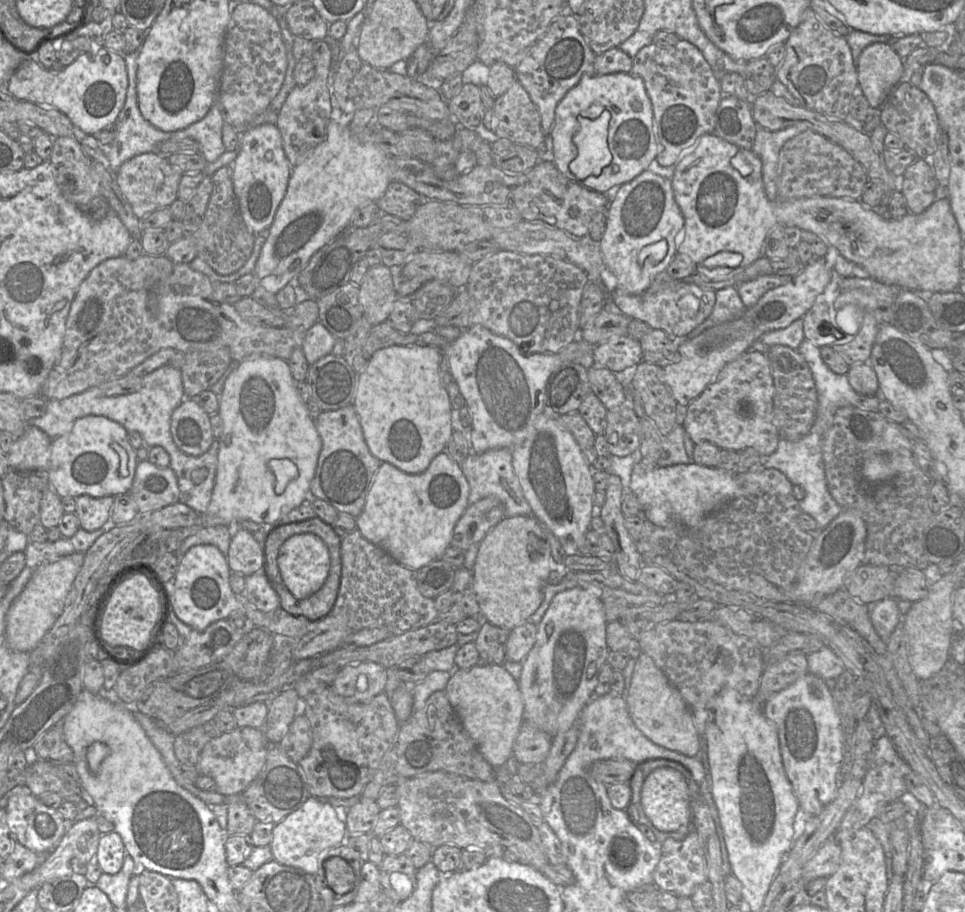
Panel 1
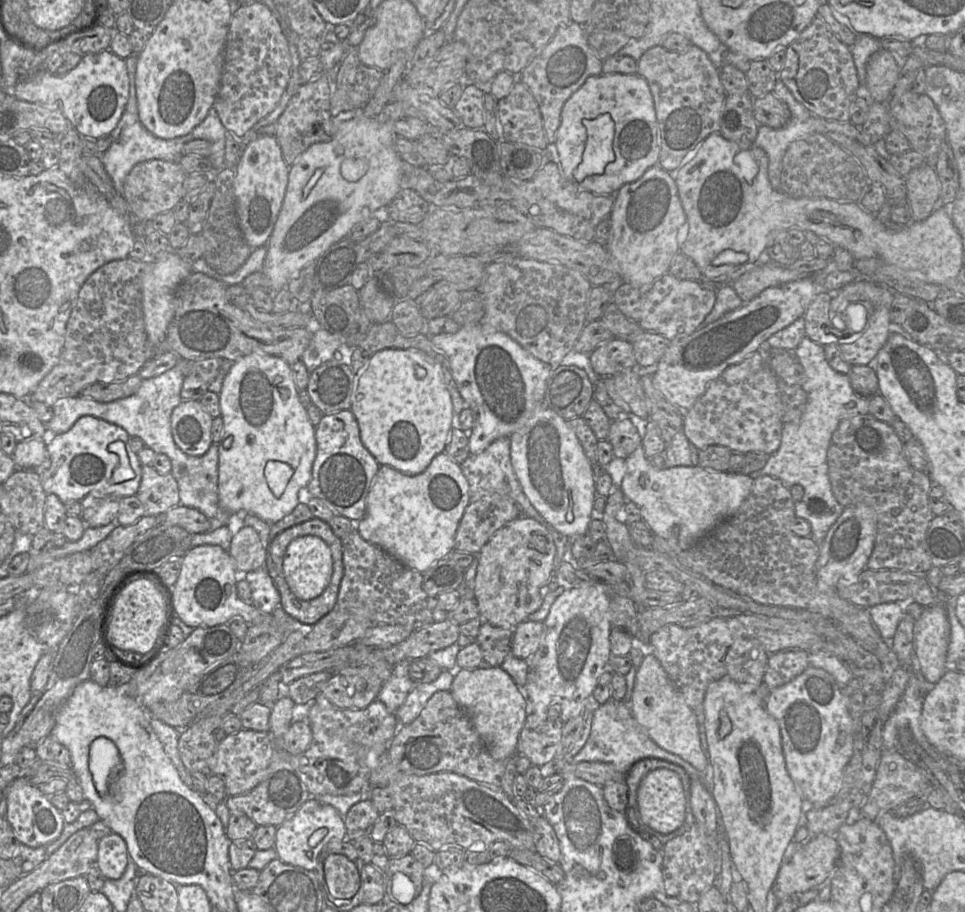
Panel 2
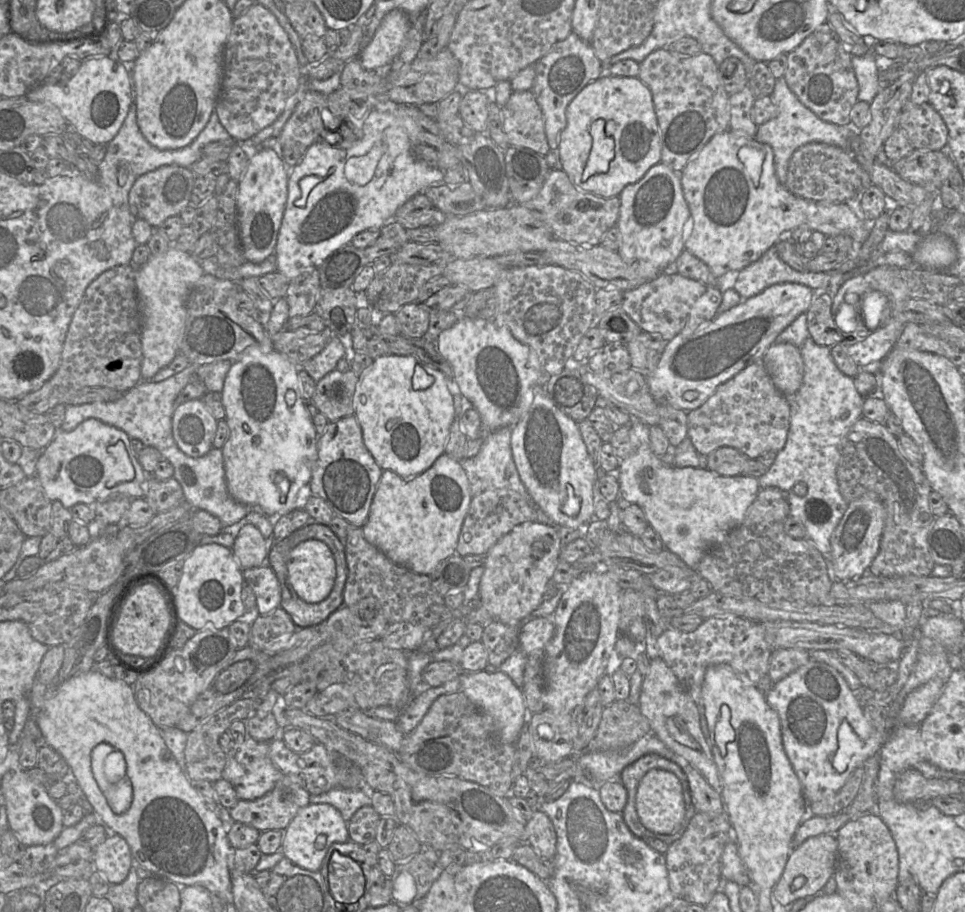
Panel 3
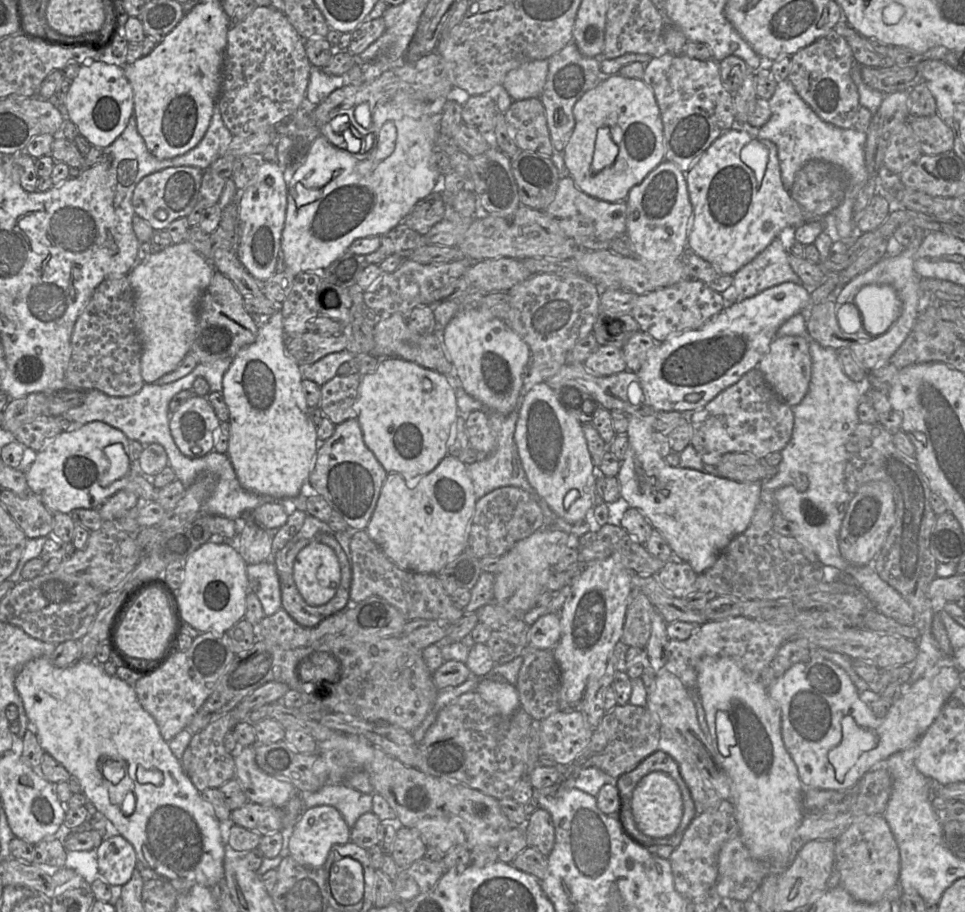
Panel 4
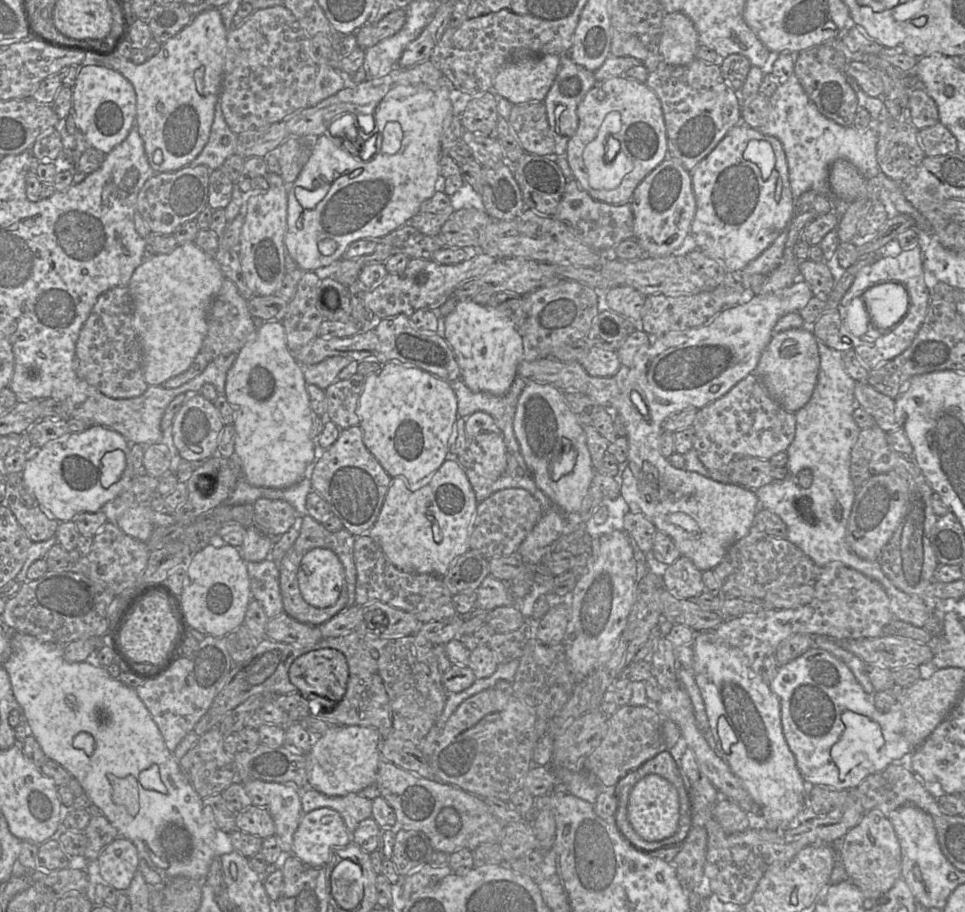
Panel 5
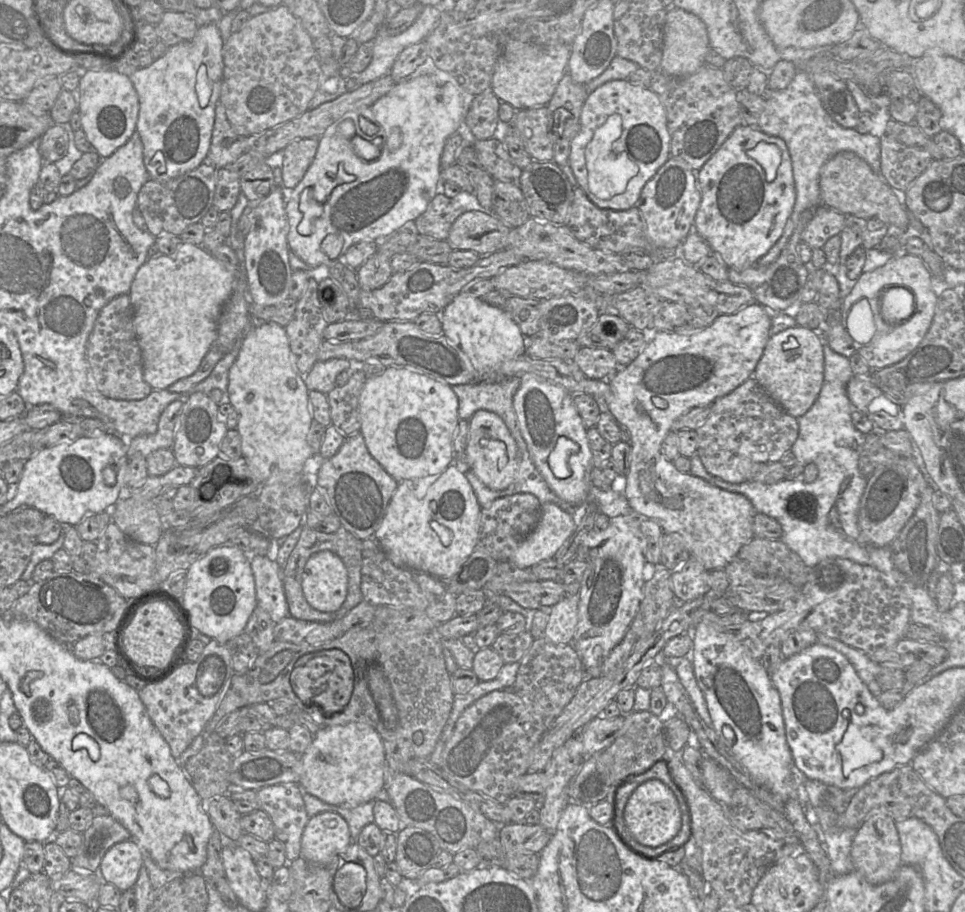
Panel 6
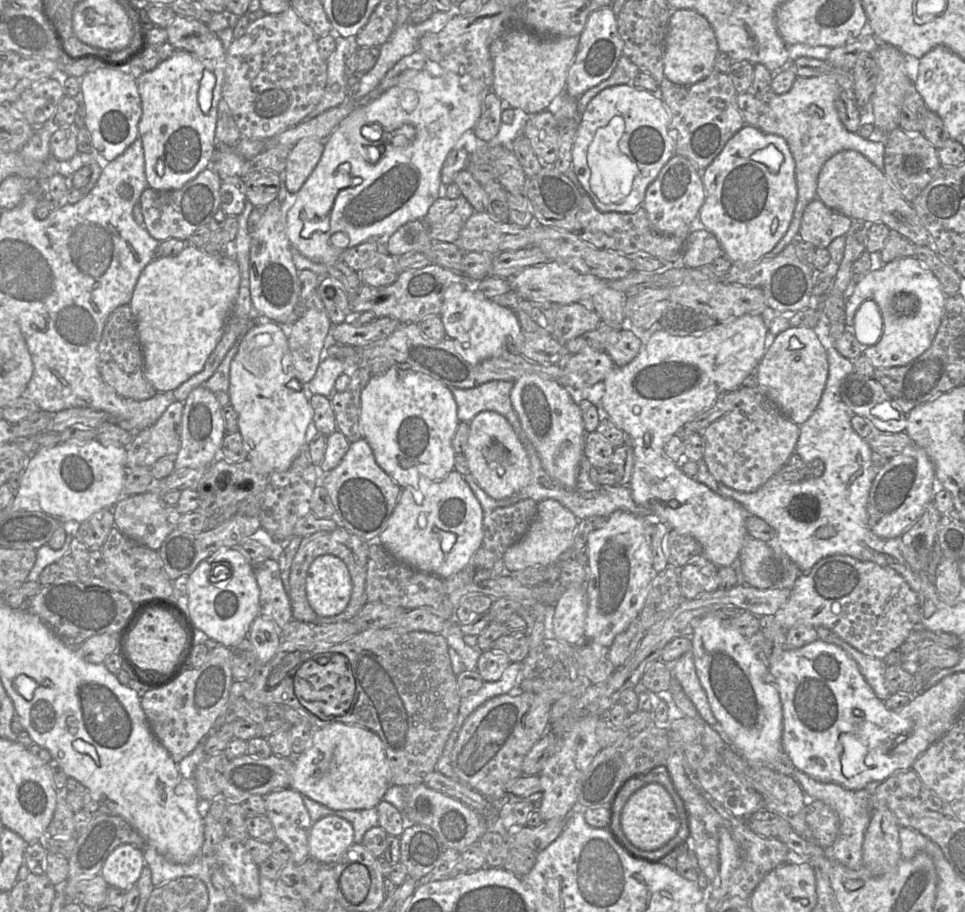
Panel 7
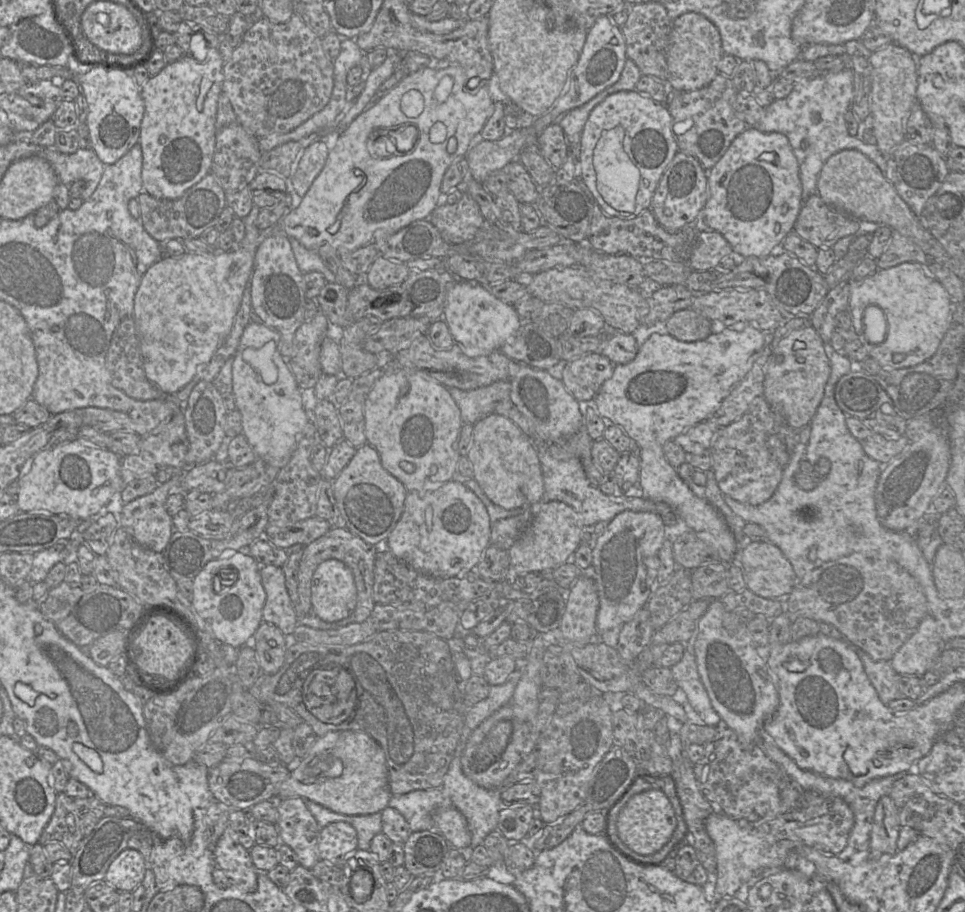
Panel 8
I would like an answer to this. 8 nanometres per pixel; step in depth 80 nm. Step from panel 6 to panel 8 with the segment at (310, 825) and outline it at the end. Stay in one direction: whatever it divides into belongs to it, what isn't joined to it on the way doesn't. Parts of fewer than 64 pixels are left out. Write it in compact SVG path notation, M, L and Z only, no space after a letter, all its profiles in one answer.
M335 821L321 829L318 840L320 860L341 866L356 849L357 834L350 824Z

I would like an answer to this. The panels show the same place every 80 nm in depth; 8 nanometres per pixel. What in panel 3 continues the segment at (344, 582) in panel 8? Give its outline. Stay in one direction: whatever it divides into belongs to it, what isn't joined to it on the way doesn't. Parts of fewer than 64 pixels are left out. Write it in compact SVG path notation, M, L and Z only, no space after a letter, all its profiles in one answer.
M310 539L297 544L285 564L289 582L301 600L317 604L329 596L336 565L331 550L323 542Z

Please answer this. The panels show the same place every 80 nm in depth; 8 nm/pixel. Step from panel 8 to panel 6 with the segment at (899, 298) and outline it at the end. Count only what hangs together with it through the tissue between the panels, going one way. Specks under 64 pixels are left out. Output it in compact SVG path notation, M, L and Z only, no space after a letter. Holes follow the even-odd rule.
M906 252L903 257L893 257L884 266L871 272L863 272L852 283L850 293L842 299L841 322L846 326L847 317L855 303L862 299L869 301L875 322L875 333L867 345L858 349L856 353L863 358L871 370L880 370L900 362L919 345L928 332L938 299L932 288L932 276L932 273L920 257ZM894 286L909 289L915 299L914 313L908 320L899 323L885 321L880 312L881 296L885 290Z

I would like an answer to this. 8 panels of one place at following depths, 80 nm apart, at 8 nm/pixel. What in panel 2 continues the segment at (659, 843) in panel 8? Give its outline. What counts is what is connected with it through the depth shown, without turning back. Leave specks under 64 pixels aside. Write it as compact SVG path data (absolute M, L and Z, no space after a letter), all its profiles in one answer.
M669 769L650 771L637 791L640 821L662 834L682 827L686 818L686 798L679 775Z

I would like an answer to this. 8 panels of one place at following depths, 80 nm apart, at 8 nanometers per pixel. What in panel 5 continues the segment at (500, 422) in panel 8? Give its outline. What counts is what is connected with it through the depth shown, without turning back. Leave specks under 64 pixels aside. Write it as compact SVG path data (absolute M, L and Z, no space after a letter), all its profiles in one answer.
M477 411L465 420L466 447L477 471L490 479L497 479L507 467L506 445L493 417Z

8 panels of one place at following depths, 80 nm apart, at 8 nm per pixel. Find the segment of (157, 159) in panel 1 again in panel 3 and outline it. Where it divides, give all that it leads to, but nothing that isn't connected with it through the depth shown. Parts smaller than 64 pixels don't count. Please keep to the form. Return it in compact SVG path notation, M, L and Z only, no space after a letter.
M165 165L140 175L133 183L128 204L133 217L159 227L170 216L180 215L190 203L196 175L188 167Z

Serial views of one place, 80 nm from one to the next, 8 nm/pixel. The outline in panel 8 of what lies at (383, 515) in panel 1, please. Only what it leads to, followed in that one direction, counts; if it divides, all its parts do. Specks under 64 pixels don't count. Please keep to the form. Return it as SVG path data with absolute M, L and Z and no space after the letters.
M457 479L435 490L409 491L403 513L387 537L389 550L414 570L437 579L473 570L490 544L491 521L481 500Z

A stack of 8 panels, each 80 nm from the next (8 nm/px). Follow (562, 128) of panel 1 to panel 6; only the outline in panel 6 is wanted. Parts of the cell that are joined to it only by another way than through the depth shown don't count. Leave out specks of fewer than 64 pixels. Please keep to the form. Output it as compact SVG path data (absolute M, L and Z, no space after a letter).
M628 79L610 80L587 95L581 110L579 131L570 144L568 164L578 186L594 205L625 211L637 205L644 185L669 159L670 144L666 112L657 94L650 87Z

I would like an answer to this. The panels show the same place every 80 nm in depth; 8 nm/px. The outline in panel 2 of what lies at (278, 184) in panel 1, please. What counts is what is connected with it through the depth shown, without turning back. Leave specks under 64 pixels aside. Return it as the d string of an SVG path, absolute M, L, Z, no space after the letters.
M259 135L243 149L235 166L234 197L244 238L251 248L266 246L285 196L289 166L274 135Z

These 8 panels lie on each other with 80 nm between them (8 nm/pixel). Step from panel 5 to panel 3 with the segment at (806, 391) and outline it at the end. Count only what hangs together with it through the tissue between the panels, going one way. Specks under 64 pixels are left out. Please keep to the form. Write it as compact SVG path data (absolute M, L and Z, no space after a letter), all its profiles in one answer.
M774 343L762 361L773 384L785 397L798 391L804 371L800 348L789 343Z

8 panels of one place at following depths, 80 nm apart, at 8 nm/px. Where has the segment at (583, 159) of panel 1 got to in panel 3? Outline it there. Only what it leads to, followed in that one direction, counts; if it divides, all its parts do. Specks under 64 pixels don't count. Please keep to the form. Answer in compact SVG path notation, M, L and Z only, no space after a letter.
M597 119L590 126L593 143L582 175L582 181L586 181L595 174L606 173L611 160L615 156L614 139L612 136L606 135L605 126L606 121L604 119Z

